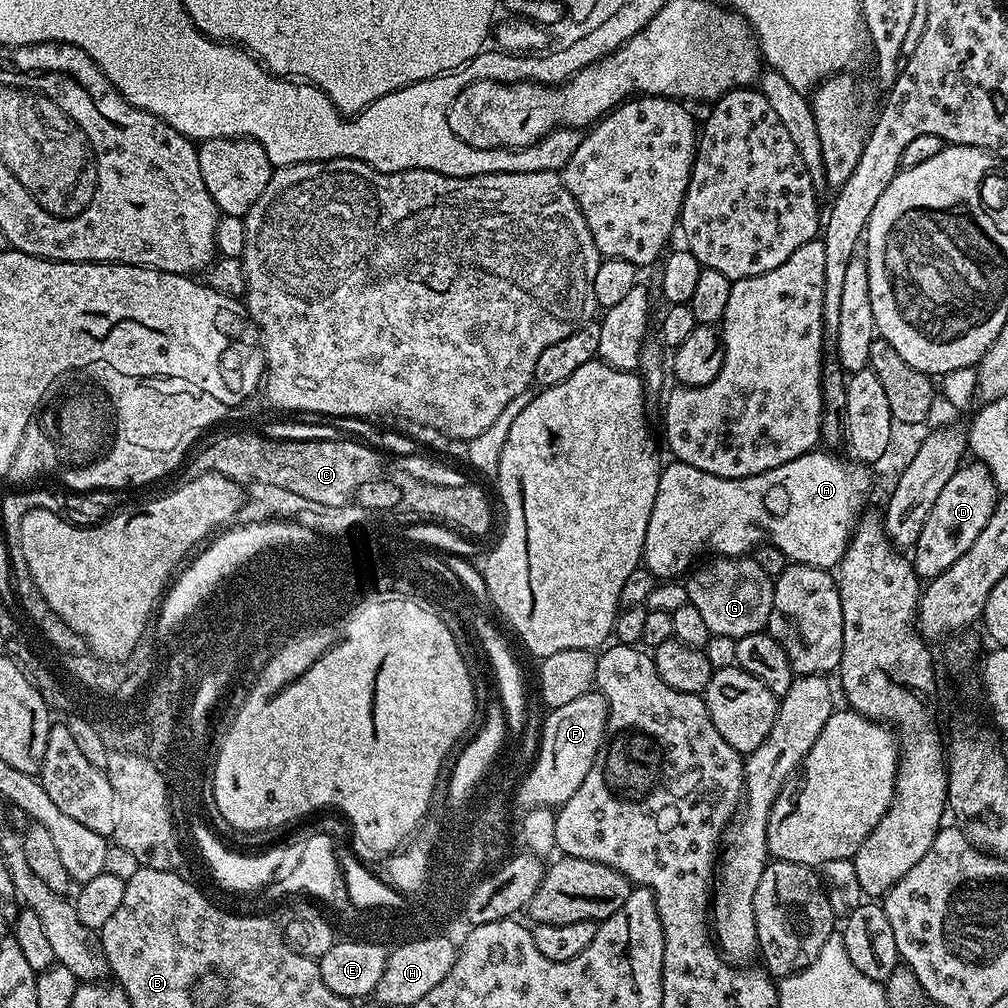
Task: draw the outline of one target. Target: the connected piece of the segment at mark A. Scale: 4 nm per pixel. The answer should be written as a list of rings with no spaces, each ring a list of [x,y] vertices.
[[[820,451],[807,452],[782,466],[774,466],[774,470],[746,478],[722,478],[706,474],[706,470],[698,470],[698,466],[665,463],[658,482],[658,498],[654,498],[654,510],[650,510],[650,526],[646,526],[643,567],[661,581],[675,581],[693,567],[692,559],[699,552],[712,552],[708,554],[717,557],[743,557],[761,543],[761,532],[768,536],[767,543],[782,550],[791,563],[835,569],[846,554],[848,541],[852,539],[852,530],[861,511],[860,493],[864,494],[868,487],[872,488],[874,480],[865,465],[847,459],[839,460],[828,452]]]

